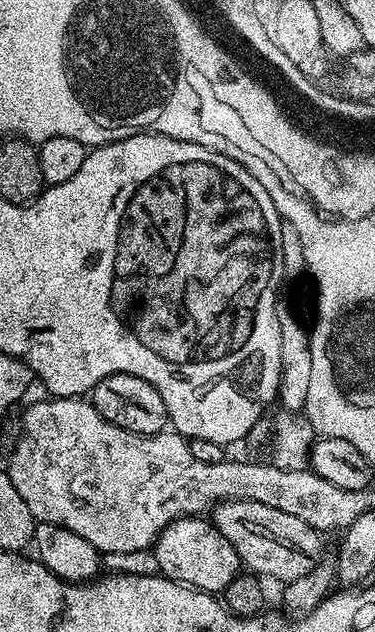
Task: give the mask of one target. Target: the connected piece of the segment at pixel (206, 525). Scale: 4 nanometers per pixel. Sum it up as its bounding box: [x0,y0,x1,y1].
[152,516,240,595]

